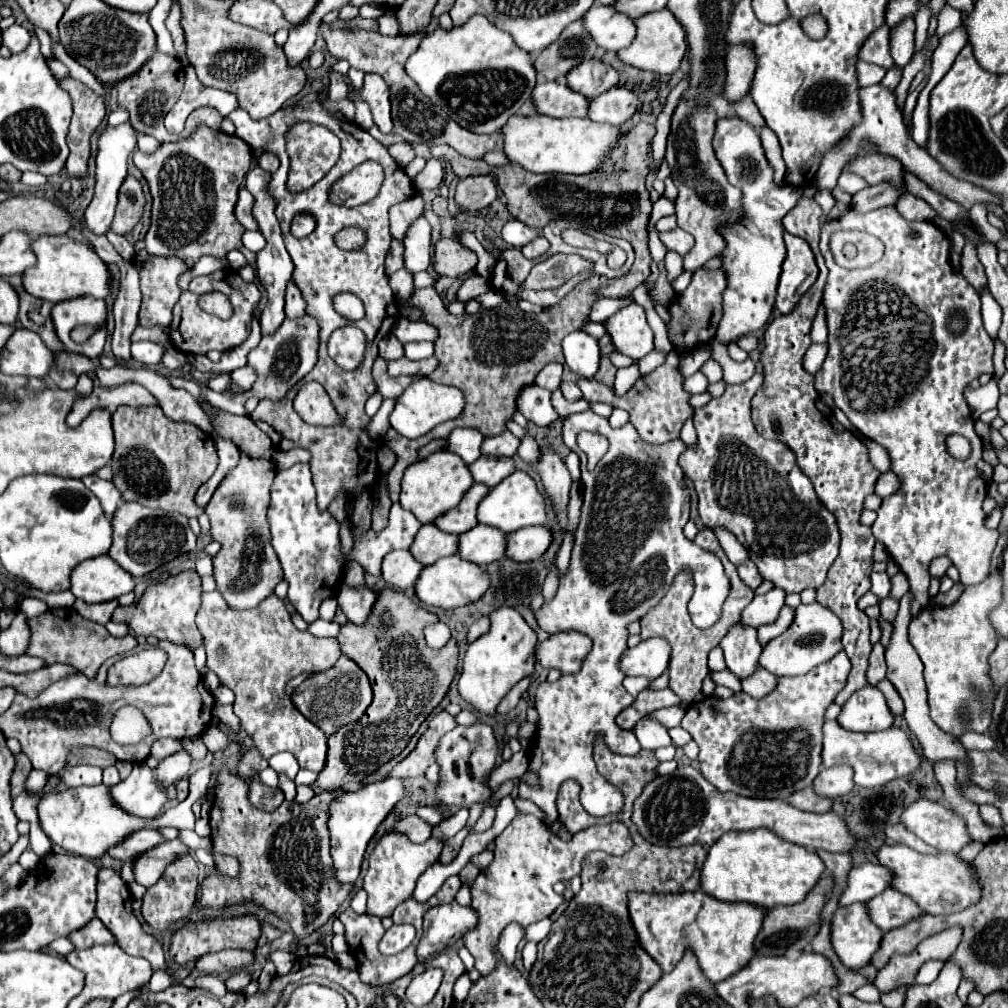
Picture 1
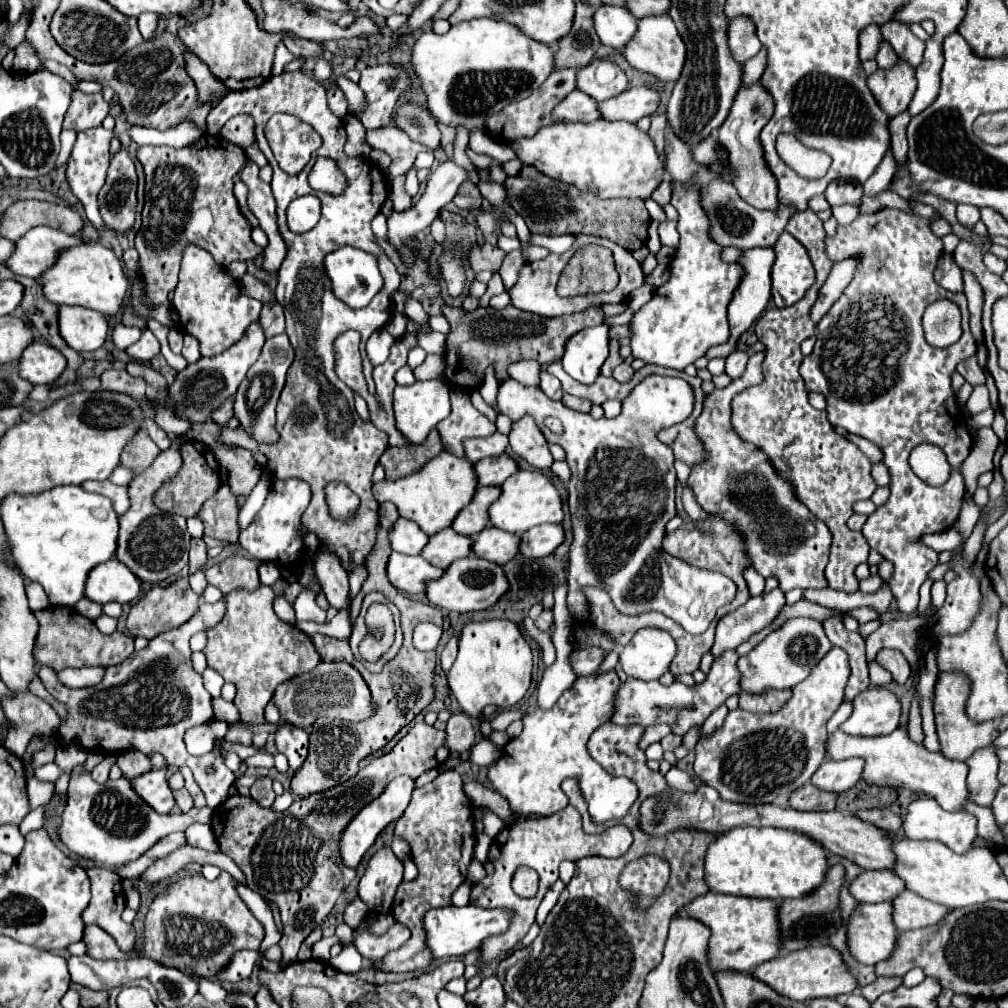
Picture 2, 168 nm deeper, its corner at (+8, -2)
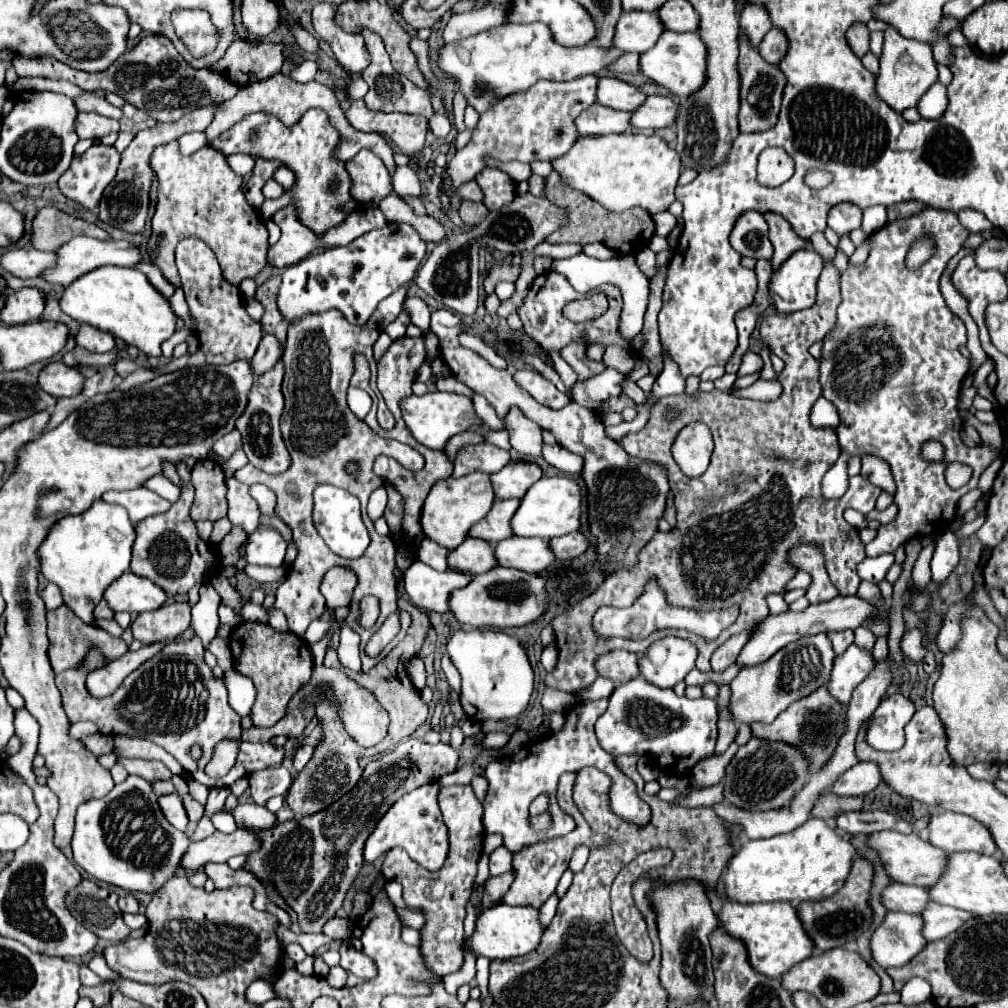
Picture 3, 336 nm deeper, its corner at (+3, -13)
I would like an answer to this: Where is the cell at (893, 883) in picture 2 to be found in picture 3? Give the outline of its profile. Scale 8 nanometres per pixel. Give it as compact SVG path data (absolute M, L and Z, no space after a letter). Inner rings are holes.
M894 882L884 888L882 896L884 896L884 906L888 910L920 914L930 904L930 894L924 886L908 886Z

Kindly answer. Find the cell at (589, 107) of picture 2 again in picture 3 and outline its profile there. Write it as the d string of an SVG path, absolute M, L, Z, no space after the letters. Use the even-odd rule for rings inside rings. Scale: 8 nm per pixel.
M598 102L590 106L590 110L584 110L576 118L576 126L580 136L604 136L604 134L622 134L630 126L630 112L612 110L606 106L600 106Z

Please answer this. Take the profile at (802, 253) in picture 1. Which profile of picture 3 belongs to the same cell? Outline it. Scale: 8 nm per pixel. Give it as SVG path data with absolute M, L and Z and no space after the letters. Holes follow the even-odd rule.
M802 248L792 254L770 280L770 296L782 314L810 308L816 302L816 282L824 268L818 252Z

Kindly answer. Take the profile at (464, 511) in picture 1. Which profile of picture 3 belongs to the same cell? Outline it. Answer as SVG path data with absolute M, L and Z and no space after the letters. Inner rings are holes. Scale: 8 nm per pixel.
M498 500L494 504L494 508L490 510L490 514L482 522L478 522L478 526L474 526L474 530L470 530L470 534L486 540L490 544L496 544L500 540L514 536L510 520L512 520L514 512L518 510L518 506L520 506L520 500Z

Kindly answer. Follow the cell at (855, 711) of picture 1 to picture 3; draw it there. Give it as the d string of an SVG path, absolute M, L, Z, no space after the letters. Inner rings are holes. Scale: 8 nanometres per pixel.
M892 694L882 698L878 710L872 714L866 734L868 744L880 752L894 752L904 746L904 726L914 716L916 708L910 698Z

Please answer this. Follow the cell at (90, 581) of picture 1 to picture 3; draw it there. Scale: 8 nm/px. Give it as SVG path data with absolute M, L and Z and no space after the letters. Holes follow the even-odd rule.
M126 572L106 588L104 598L114 612L126 610L130 614L140 614L160 608L168 600L168 594L144 576Z

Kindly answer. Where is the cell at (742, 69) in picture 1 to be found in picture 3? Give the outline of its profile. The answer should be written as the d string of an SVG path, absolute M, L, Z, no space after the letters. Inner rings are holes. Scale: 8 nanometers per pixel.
M746 4L746 10L742 10L742 16L740 16L740 26L742 26L742 30L746 30L750 42L754 46L758 46L762 42L764 34L772 28L772 22L770 22L768 10L764 6Z

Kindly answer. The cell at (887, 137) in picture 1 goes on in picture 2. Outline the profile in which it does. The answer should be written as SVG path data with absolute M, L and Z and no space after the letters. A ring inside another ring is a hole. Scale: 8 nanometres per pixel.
M899 59L891 71L877 69L873 75L869 75L867 87L883 113L893 119L909 107L915 91L915 71L907 61Z

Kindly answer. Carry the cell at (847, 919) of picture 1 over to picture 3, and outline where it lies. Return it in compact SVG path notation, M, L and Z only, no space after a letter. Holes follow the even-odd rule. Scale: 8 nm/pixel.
M888 912L886 920L872 934L872 956L882 968L904 966L928 940L922 936L924 918L920 914Z

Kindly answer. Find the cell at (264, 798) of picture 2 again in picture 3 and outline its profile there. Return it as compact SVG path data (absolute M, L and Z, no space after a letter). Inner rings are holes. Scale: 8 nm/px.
M272 766L248 776L250 792L256 804L264 804L276 794L286 794L292 784L292 776L284 766Z

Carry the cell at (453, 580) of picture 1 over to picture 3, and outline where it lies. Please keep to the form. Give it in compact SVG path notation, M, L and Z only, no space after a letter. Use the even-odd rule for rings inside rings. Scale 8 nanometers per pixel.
M496 566L486 574L474 576L466 588L456 590L450 596L450 608L454 616L470 626L482 628L514 628L514 626L528 626L536 622L550 602L550 594L544 588L544 578L538 574L522 572L516 568L502 568Z

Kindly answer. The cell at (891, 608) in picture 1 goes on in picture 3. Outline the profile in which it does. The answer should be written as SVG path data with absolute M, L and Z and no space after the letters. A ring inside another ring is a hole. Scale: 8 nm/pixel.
M858 628L858 630L854 630L854 644L856 646L862 646L862 648L868 648L868 650L872 650L872 646L874 646L874 634L868 630L868 628Z

